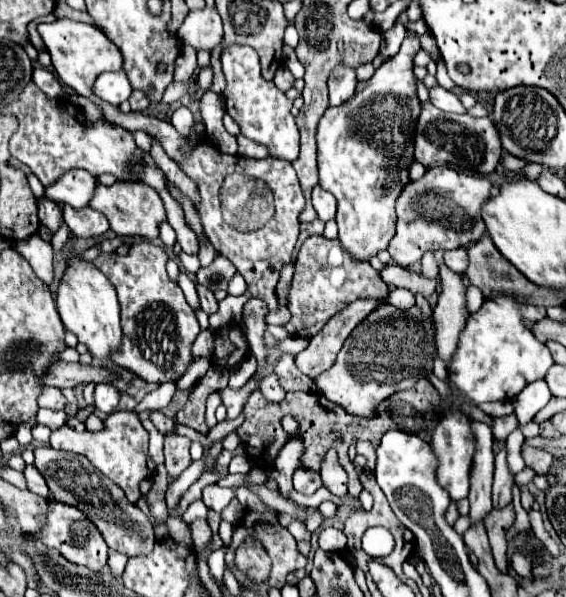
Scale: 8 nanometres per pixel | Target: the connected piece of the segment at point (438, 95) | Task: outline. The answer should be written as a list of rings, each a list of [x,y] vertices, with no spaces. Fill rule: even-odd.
[[[435,85],[435,87],[429,89],[429,99],[431,99],[431,103],[433,103],[437,109],[441,109],[441,111],[465,113],[465,107],[463,107],[461,101],[457,99],[457,95],[451,93],[451,91],[447,91],[447,89],[443,89],[443,87],[439,87],[439,85]]]

